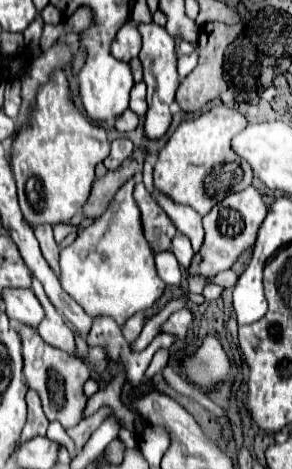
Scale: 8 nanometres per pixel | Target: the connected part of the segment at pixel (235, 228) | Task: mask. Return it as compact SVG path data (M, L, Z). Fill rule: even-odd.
M249 186L243 192L231 194L223 202L215 204L211 208L211 212L203 216L205 242L203 242L203 246L199 250L197 272L193 272L193 260L191 260L191 266L187 268L187 276L201 276L201 278L211 280L219 272L229 270L247 248L255 246L257 230L259 230L261 222L265 220L265 214L267 214L267 206L263 202L261 192L255 186Z

